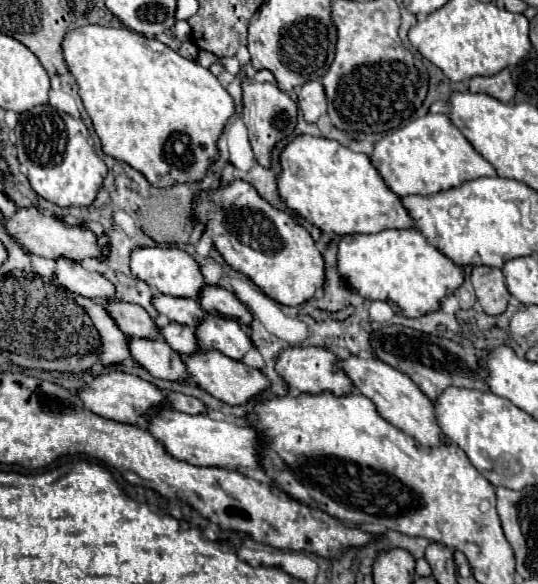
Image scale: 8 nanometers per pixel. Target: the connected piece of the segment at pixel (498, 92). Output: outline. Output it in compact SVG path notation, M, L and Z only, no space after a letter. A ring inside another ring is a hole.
M503 70L489 78L485 78L485 76L471 78L469 92L483 92L483 94L497 98L503 104L509 104L509 102L513 102L513 96L515 96L515 84L511 80L509 70Z

